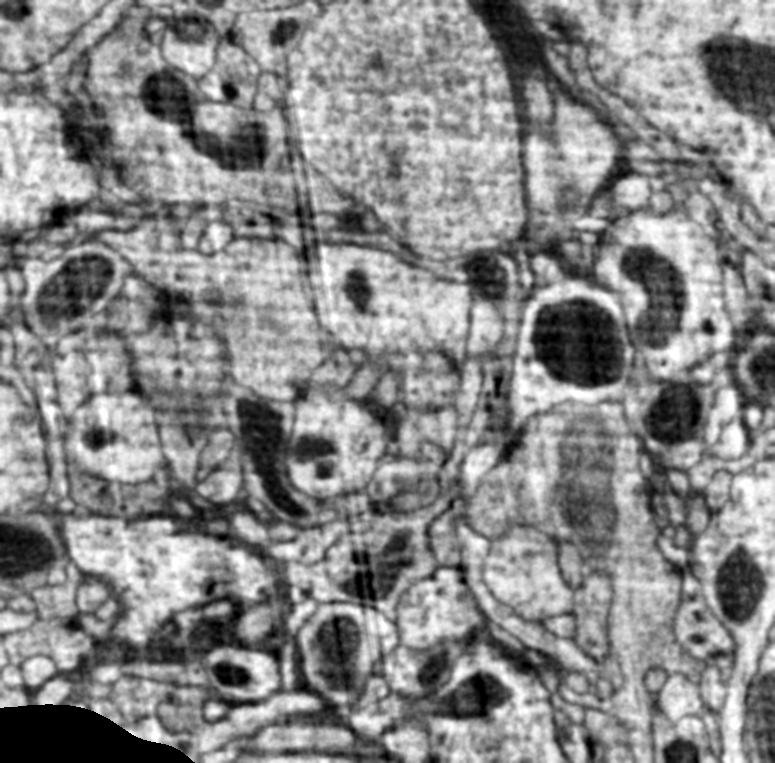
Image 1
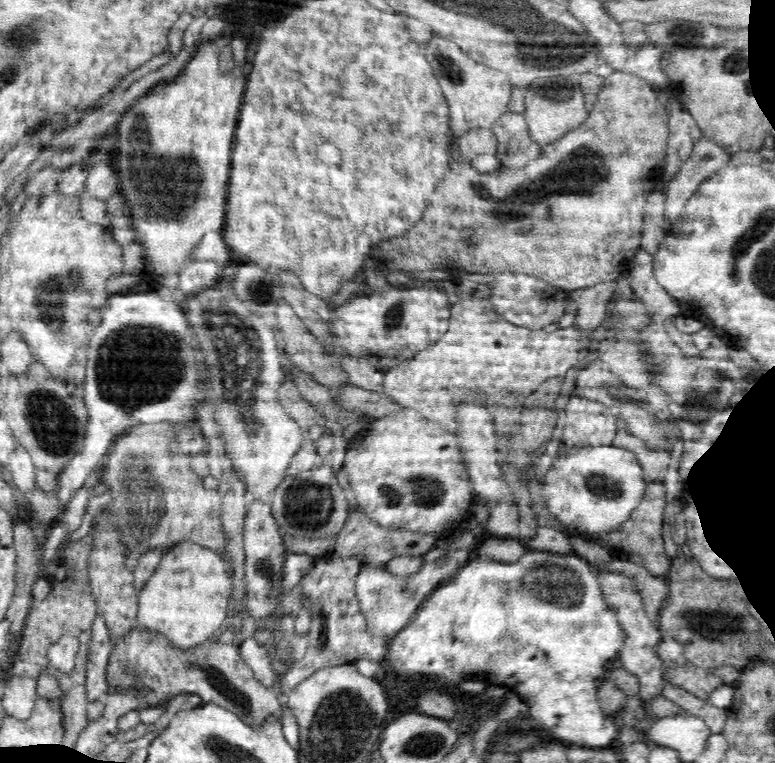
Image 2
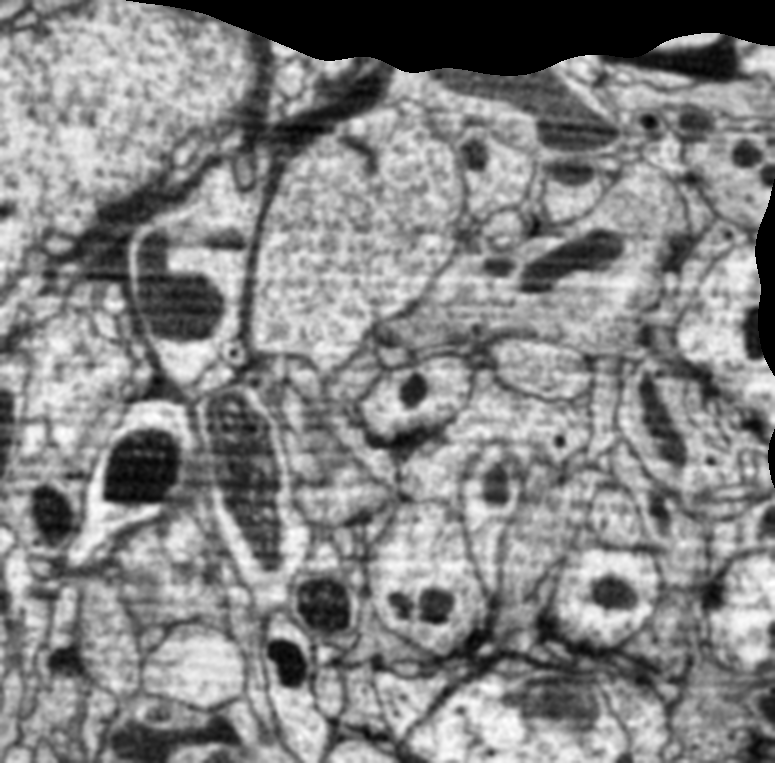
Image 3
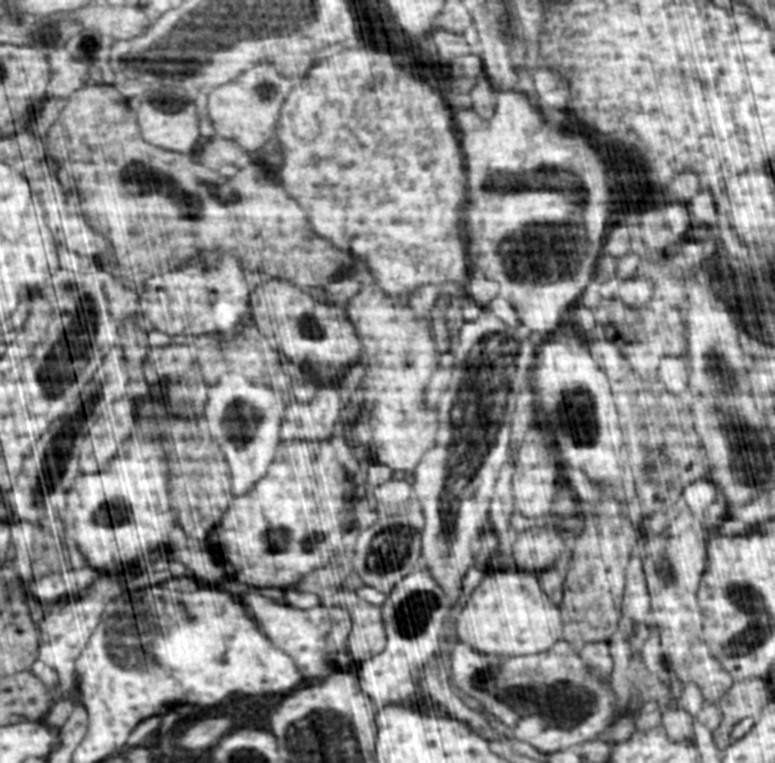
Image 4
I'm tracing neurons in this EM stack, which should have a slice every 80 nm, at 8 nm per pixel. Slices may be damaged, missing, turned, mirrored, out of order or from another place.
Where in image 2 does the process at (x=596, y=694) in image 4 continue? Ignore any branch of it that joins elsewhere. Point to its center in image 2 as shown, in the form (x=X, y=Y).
(x=145, y=664)

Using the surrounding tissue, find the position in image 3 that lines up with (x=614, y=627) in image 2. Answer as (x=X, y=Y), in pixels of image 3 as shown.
(x=625, y=730)

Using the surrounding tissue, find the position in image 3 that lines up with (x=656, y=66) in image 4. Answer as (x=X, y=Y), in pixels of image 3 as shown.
(x=82, y=95)

